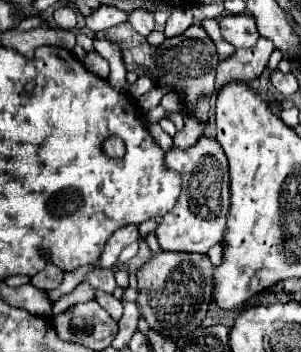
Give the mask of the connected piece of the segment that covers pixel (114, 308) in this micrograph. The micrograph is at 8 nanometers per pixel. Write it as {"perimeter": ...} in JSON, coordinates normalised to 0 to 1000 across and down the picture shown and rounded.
{"perimeter":[[[326,821],[326,827],[319,827],[319,855],[326,855],[385,912],[405,901],[405,861],[399,861],[399,849],[385,849],[379,838]]]}

